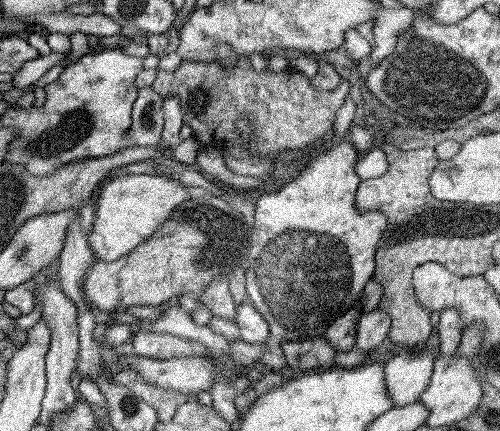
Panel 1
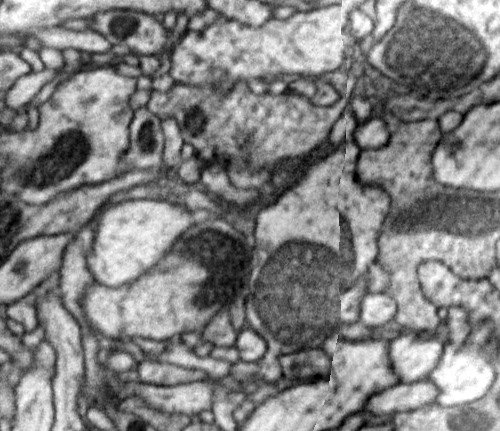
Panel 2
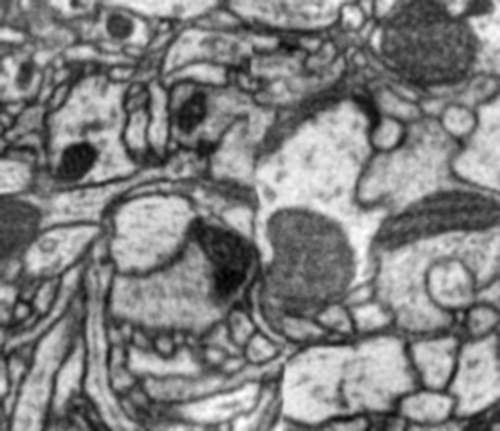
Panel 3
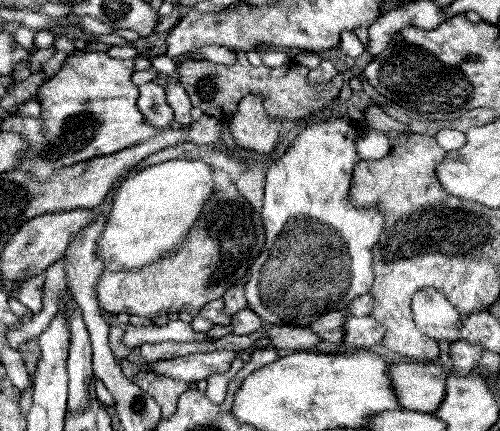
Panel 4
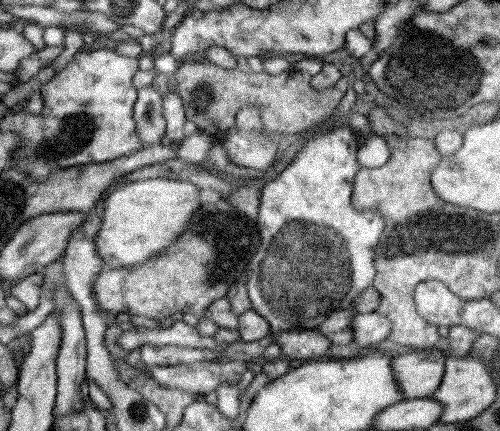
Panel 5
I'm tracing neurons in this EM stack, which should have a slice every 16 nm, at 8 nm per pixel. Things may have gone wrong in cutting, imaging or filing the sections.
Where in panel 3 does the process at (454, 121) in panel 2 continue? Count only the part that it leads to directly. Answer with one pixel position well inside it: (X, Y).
(459, 122)

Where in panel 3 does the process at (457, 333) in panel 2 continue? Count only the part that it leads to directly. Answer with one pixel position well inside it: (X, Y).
(481, 320)

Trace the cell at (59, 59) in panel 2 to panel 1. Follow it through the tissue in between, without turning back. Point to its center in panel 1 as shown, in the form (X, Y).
(60, 44)

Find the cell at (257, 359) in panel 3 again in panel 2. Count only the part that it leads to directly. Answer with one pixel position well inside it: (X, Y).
(253, 349)

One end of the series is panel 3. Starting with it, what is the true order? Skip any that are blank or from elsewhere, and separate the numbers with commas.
3, 4, 5, 1, 2

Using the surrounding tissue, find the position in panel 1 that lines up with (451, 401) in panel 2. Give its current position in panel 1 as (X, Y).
(439, 422)

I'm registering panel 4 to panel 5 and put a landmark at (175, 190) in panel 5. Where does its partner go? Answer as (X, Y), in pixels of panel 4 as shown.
(188, 171)

